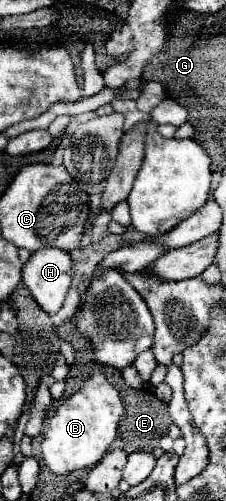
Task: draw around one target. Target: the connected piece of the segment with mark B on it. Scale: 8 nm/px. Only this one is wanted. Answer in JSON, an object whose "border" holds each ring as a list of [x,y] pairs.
{"border":[[[86,380],[82,392],[66,398],[56,414],[47,419],[41,442],[44,463],[54,474],[68,474],[78,468],[92,468],[102,460],[116,438],[118,422],[124,414],[124,404],[118,390],[104,380]]]}

